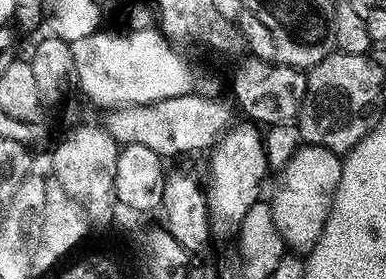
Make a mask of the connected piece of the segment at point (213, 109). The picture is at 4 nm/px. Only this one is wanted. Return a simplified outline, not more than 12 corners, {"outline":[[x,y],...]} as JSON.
{"outline":[[198,93],[109,112],[119,145],[209,152],[234,123]]}

